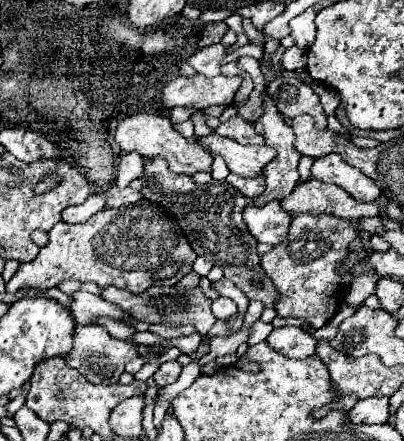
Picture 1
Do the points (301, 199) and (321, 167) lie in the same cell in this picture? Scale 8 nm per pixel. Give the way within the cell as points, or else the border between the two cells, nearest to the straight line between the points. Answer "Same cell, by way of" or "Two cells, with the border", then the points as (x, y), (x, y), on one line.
Two cells, with the border (312, 178), (321, 180), (323, 183), (337, 185), (337, 187), (344, 189), (351, 197), (359, 201), (373, 202)

